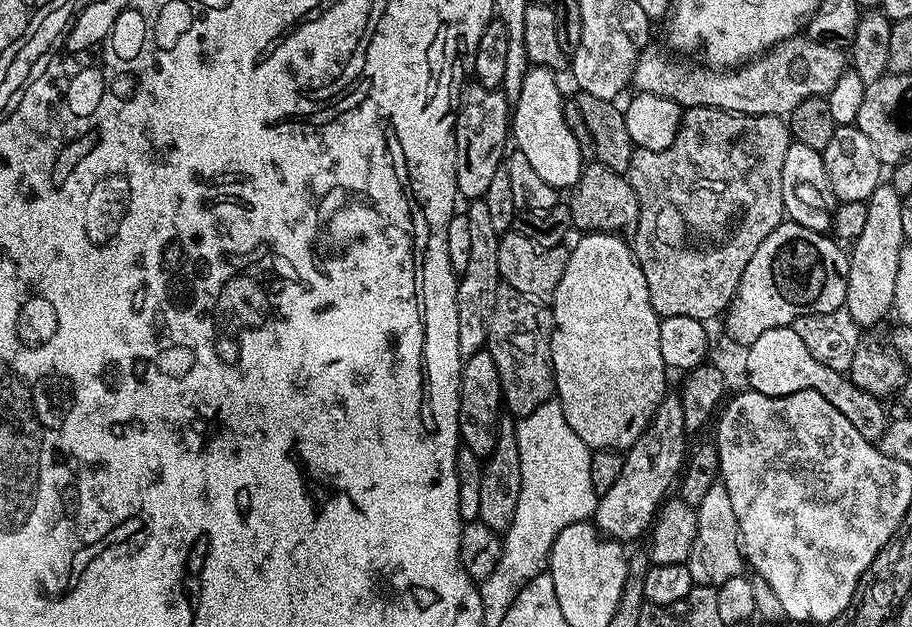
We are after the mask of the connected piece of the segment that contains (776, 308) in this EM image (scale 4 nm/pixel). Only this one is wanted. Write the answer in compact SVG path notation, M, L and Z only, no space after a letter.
M785 219L783 224L766 234L762 246L754 250L754 258L746 262L746 270L742 270L738 290L726 309L728 318L724 326L728 330L729 338L737 340L741 346L747 346L761 337L766 330L791 326L803 315L830 314L844 306L848 285L848 252L839 247L841 245L831 235L798 226L789 219Z

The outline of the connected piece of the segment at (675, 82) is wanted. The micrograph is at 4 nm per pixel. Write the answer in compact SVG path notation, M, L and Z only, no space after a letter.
M804 34L791 36L783 43L776 44L764 55L737 67L735 70L708 70L712 72L706 72L700 68L679 68L678 65L671 64L666 57L659 56L658 53L652 51L645 51L636 64L634 84L637 84L635 87L639 91L653 92L659 96L670 98L684 110L689 108L721 108L727 112L737 112L738 114L779 116L781 118L787 117L799 103L806 99L812 99L815 96L827 97L834 82L838 82L838 78L842 78L842 74L850 64L845 49L826 46L822 42L814 42Z

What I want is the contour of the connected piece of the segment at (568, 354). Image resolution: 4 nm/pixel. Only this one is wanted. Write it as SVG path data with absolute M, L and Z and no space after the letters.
M589 232L579 237L576 245L571 245L566 262L566 270L558 282L558 286L550 297L552 309L552 369L556 375L555 399L560 401L562 414L566 422L570 422L570 430L586 442L586 446L593 450L627 450L640 437L652 420L653 414L665 398L668 388L666 365L662 358L662 346L658 346L661 317L657 316L654 306L650 302L650 290L646 286L646 274L642 274L642 266L638 266L636 256L631 250L629 241L623 235L610 232Z

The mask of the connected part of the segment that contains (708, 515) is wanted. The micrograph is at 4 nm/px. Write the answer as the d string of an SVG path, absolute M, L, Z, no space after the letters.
M717 482L706 490L696 509L696 533L694 546L687 558L690 578L693 585L701 588L716 588L722 582L730 582L730 578L741 575L745 571L746 561L740 551L740 531L738 518L734 518L734 505L730 502L730 494L726 486Z

